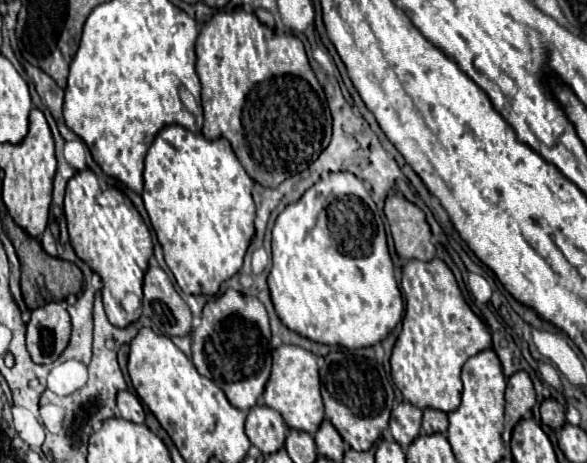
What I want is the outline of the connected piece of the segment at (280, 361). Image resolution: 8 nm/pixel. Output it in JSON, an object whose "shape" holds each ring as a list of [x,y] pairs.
{"shape":[[[280,345],[278,349],[274,349],[272,375],[264,391],[264,403],[270,409],[276,409],[290,429],[298,429],[298,431],[314,435],[324,419],[316,355],[296,345]]]}

